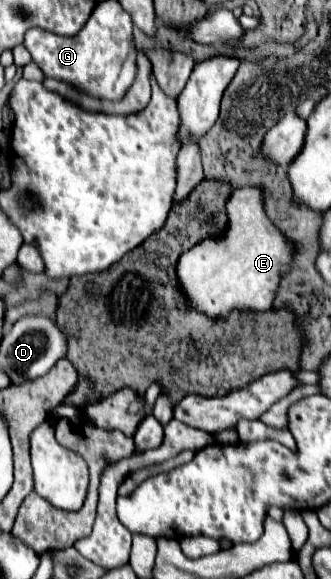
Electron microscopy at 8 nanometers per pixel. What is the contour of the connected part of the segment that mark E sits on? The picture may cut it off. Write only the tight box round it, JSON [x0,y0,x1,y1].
[177,186,295,318]

